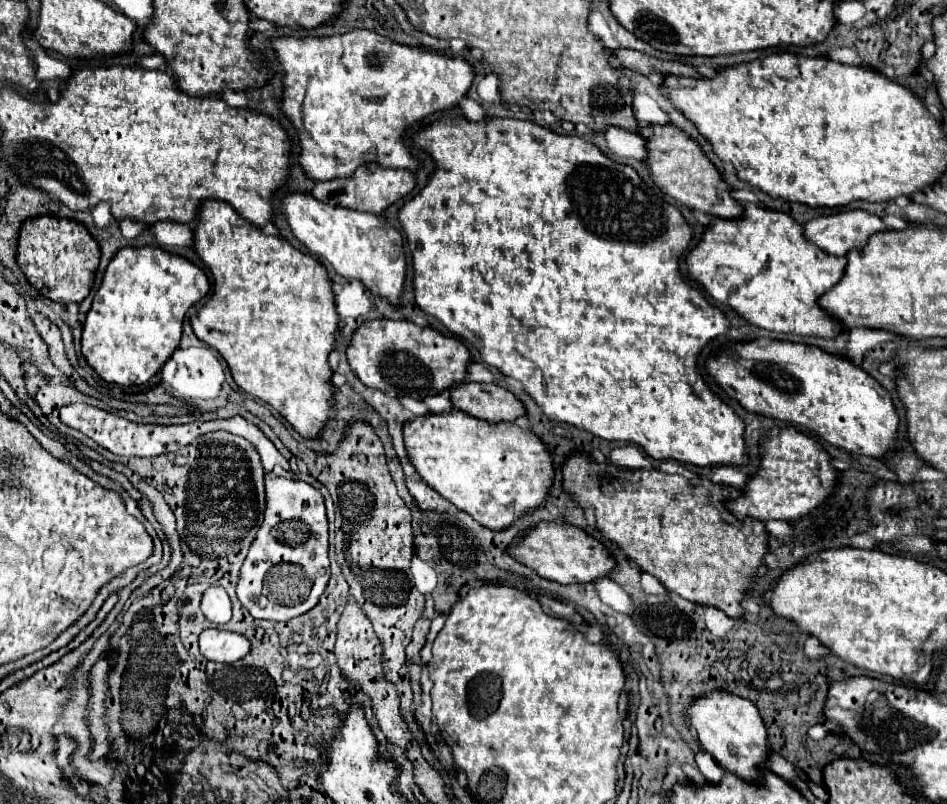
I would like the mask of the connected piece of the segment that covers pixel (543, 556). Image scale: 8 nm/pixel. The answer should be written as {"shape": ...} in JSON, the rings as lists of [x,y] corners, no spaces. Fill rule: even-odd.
{"shape":[[[540,522],[530,534],[526,534],[518,546],[510,546],[508,554],[514,556],[518,562],[526,564],[528,568],[536,570],[542,578],[554,580],[560,584],[576,584],[576,582],[596,582],[608,576],[614,570],[614,554],[602,546],[596,538],[584,532],[578,526],[566,522]]]}

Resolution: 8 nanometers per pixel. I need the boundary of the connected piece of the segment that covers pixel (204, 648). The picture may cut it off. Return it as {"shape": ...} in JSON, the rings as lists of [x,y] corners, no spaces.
{"shape":[[[210,628],[200,634],[200,652],[212,662],[232,664],[250,652],[250,642],[236,632]]]}

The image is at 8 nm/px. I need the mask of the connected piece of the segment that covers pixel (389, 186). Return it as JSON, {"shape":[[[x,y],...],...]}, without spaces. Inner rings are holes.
{"shape":[[[364,164],[348,180],[338,180],[336,178],[336,180],[330,180],[330,182],[316,182],[314,190],[312,190],[312,196],[318,198],[324,204],[330,204],[330,206],[342,206],[342,208],[382,216],[394,202],[398,202],[402,196],[410,194],[414,190],[414,186],[416,186],[416,178],[408,170],[380,168],[378,164]]]}

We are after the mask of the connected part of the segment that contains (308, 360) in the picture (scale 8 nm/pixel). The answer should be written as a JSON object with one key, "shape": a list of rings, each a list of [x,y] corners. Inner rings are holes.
{"shape":[[[206,200],[202,204],[200,214],[198,214],[198,226],[194,228],[194,248],[196,248],[198,256],[202,258],[202,262],[210,268],[210,272],[214,276],[214,292],[212,292],[212,296],[208,298],[208,302],[190,320],[192,322],[192,328],[194,328],[194,334],[202,342],[206,342],[208,346],[216,348],[222,354],[222,358],[228,362],[228,368],[232,372],[234,382],[244,392],[248,392],[248,394],[264,400],[274,410],[278,410],[302,438],[318,438],[320,432],[322,432],[322,428],[326,426],[326,422],[334,418],[334,412],[332,412],[334,386],[330,382],[332,368],[328,364],[328,354],[334,350],[334,346],[332,346],[334,344],[334,334],[336,334],[338,322],[340,322],[340,316],[338,316],[336,304],[334,304],[334,292],[332,292],[332,282],[328,278],[328,270],[318,260],[314,260],[312,256],[308,256],[308,254],[300,252],[298,248],[290,246],[284,238],[264,236],[258,226],[254,226],[252,222],[246,222],[246,218],[242,218],[228,202],[220,202],[220,200]]]}

